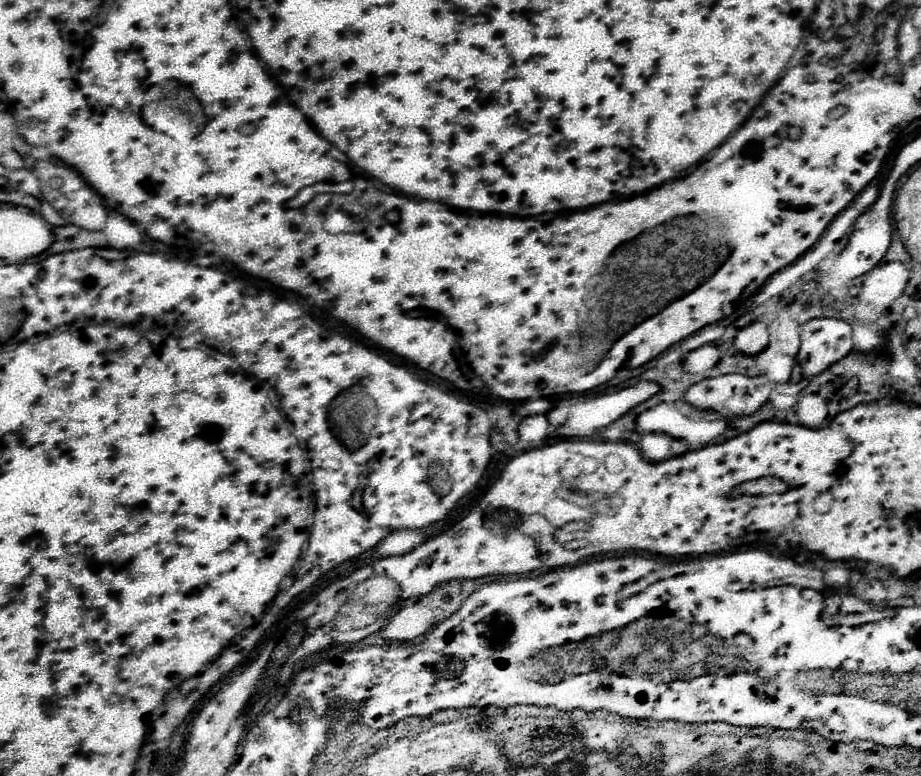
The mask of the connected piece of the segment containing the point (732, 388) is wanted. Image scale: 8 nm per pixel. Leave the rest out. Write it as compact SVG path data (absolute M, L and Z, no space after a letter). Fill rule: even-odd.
M724 374L716 378L706 378L690 386L684 394L684 400L700 410L714 410L722 418L738 418L754 414L762 404L770 400L770 392L774 390L774 382L770 382L766 376L742 376L742 374Z

